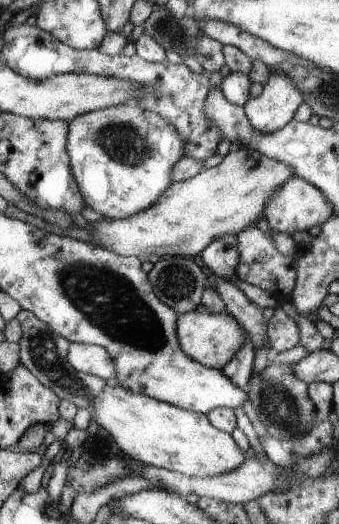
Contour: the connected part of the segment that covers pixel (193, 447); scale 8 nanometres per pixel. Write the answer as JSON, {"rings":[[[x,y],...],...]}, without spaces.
{"rings":[[[116,379],[109,381],[103,393],[95,399],[92,418],[109,432],[123,455],[135,463],[163,468],[179,472],[186,476],[211,477],[235,471],[246,459],[245,448],[240,446],[230,433],[217,429],[208,420],[206,414],[182,410],[181,408],[163,403],[145,394],[136,394],[124,388]]]}

